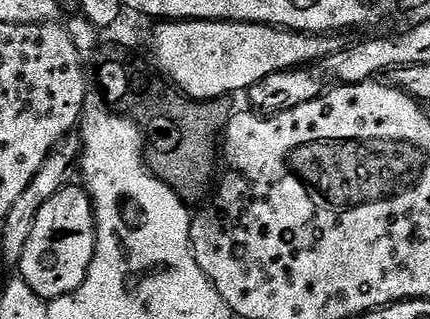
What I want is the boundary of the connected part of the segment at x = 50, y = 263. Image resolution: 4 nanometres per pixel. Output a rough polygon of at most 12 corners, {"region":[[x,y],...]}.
{"region":[[83,187],[38,210],[19,279],[43,300],[82,286],[96,217]]}

